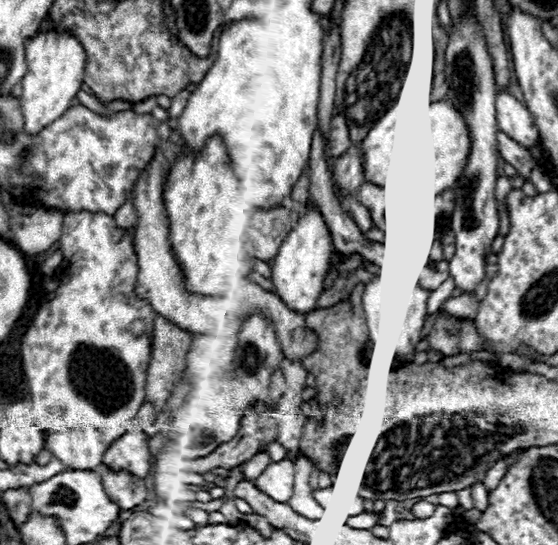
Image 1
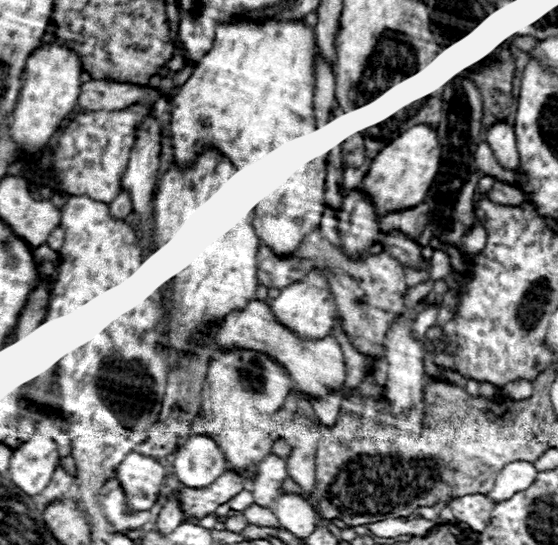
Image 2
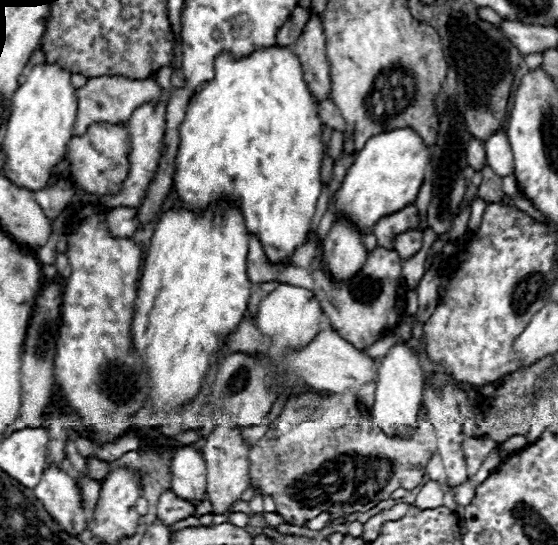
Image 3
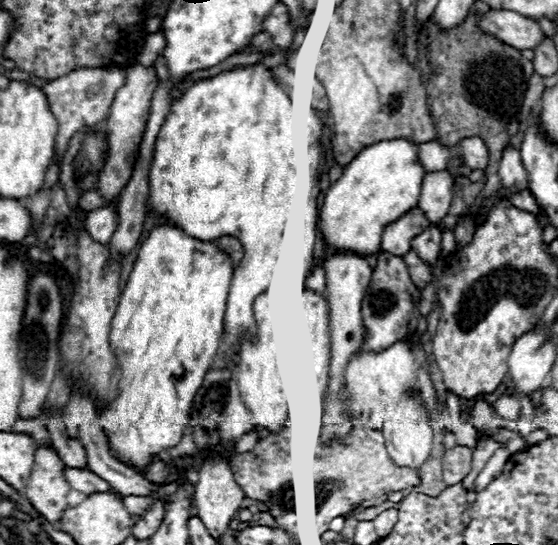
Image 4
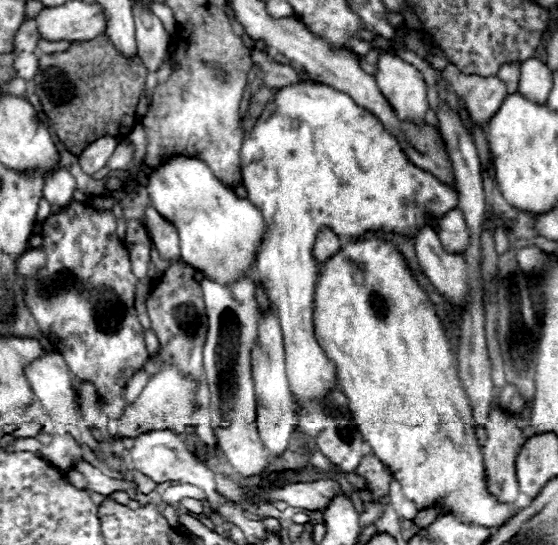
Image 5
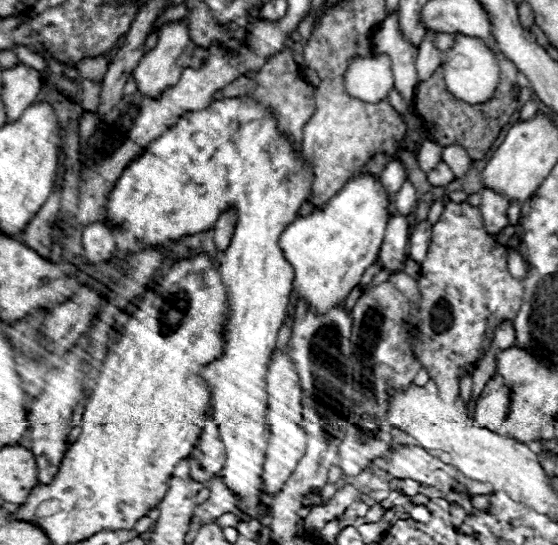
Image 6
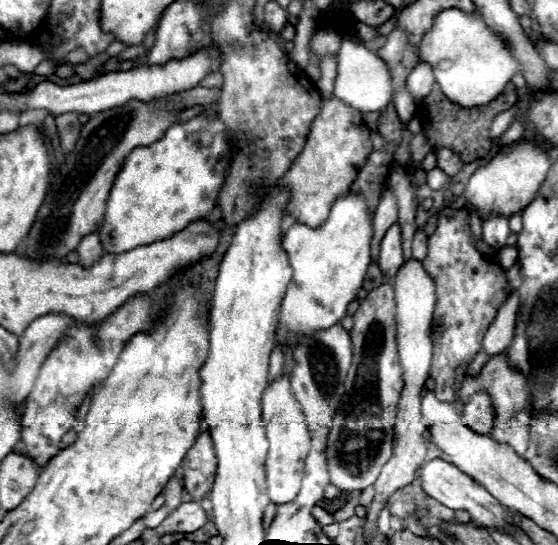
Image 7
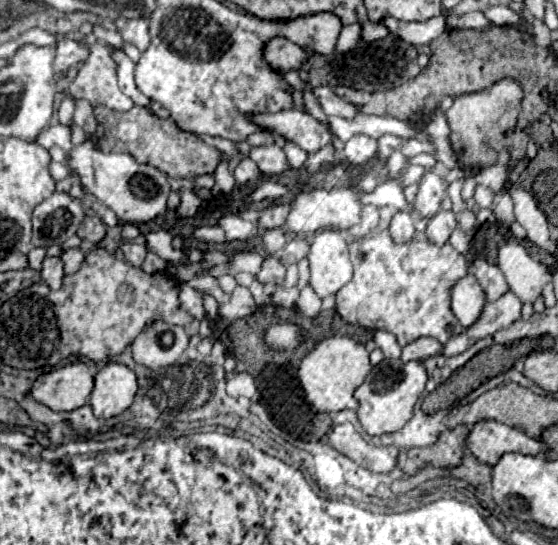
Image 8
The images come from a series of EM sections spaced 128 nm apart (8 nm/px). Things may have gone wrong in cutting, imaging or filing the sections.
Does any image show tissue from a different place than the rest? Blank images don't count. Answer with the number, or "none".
8

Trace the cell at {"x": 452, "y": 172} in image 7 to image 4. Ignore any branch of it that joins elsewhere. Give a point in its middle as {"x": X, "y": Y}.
{"x": 475, "y": 150}

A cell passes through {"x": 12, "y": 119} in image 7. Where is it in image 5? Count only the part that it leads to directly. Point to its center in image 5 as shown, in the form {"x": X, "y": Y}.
{"x": 534, "y": 80}

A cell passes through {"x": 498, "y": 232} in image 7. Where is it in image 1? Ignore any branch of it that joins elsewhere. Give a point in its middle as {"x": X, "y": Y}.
{"x": 515, "y": 119}

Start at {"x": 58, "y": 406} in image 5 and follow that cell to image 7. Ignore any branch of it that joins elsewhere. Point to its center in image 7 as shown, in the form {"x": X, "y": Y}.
{"x": 479, "y": 414}

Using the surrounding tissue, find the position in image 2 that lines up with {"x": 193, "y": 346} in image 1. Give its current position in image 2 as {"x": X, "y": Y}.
{"x": 209, "y": 347}

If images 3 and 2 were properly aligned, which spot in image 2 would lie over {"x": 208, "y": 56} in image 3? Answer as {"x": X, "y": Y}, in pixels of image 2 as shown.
{"x": 201, "y": 45}

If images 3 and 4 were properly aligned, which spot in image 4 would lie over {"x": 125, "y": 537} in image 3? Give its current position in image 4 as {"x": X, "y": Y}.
{"x": 116, "y": 537}

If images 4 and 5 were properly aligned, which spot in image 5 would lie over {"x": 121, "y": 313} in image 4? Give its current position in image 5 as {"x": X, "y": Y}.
{"x": 429, "y": 313}

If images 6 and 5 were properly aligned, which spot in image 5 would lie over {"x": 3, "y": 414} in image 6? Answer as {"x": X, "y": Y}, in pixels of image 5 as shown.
{"x": 554, "y": 414}

